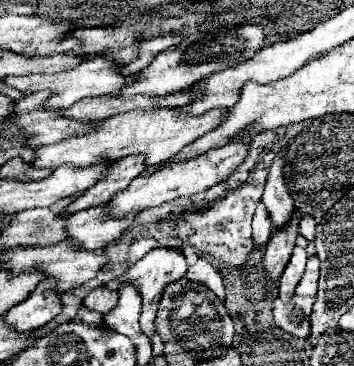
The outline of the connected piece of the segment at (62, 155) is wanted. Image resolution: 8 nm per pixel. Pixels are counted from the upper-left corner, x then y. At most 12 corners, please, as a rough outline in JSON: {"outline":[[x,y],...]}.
{"outline":[[227,107],[183,115],[133,109],[97,131],[39,147],[33,165],[85,167],[101,157],[169,161],[217,129]]}

